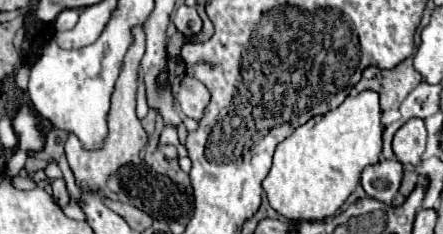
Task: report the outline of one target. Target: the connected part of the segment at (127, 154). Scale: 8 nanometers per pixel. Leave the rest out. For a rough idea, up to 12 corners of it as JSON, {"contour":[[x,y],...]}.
{"contour":[[143,31],[117,79],[105,147],[69,133],[65,155],[81,191],[99,193],[147,143],[135,115]]}

